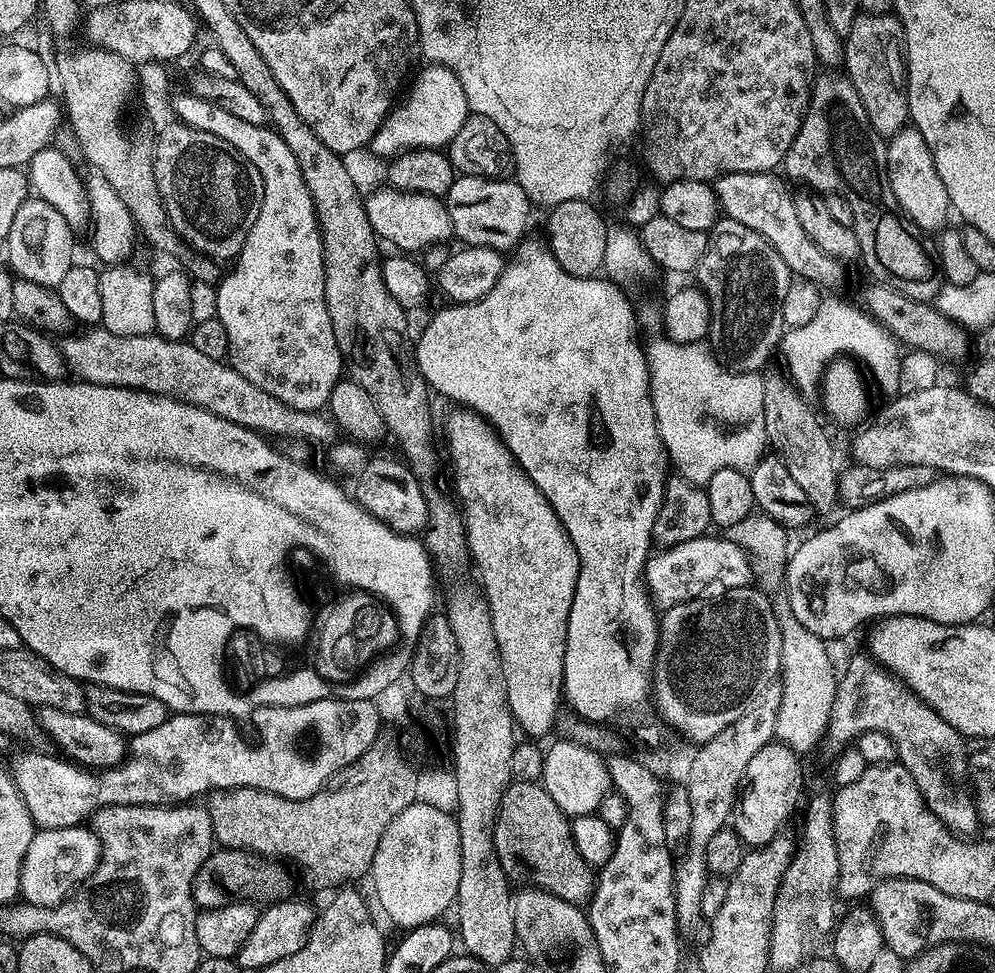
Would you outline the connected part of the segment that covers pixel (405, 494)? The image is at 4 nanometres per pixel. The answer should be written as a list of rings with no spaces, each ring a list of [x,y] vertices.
[[[369,459],[366,470],[362,470],[362,474],[355,477],[354,499],[390,531],[402,536],[416,536],[423,533],[428,526],[426,498],[422,498],[422,486],[418,486],[407,464],[396,460]]]

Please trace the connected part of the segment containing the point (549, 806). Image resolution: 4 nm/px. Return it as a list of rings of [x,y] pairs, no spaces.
[[[517,780],[509,784],[502,794],[502,802],[496,815],[494,846],[505,872],[512,874],[515,873],[515,868],[528,868],[529,874],[532,875],[531,883],[535,887],[544,888],[550,894],[577,906],[587,905],[591,900],[592,892],[596,889],[597,873],[593,865],[584,861],[582,854],[578,854],[578,846],[574,846],[569,817],[564,815],[564,811],[554,802],[554,798],[550,798],[543,783]]]

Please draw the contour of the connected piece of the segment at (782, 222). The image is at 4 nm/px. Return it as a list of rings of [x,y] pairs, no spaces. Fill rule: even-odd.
[[[731,172],[719,177],[714,184],[716,197],[720,200],[721,213],[734,222],[742,222],[742,226],[750,226],[778,254],[782,254],[782,262],[786,262],[789,273],[811,284],[840,284],[844,280],[845,265],[835,256],[822,250],[802,230],[798,223],[798,214],[794,211],[792,192],[772,172]],[[844,267],[844,268],[843,268]]]

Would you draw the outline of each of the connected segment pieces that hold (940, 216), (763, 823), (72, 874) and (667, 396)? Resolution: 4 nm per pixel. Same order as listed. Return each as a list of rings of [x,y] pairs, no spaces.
[[[911,126],[898,128],[892,136],[887,137],[886,162],[890,190],[894,190],[894,198],[898,198],[901,212],[925,233],[932,231],[935,233],[943,229],[949,223],[950,205],[946,186],[942,186],[942,178],[938,178],[930,146],[926,146],[926,138],[922,138],[917,128]]]
[[[773,742],[762,746],[746,766],[746,774],[736,793],[736,807],[732,809],[730,827],[745,845],[758,846],[773,839],[786,820],[794,800],[804,786],[801,757],[788,744]]]
[[[83,825],[37,829],[20,864],[21,897],[32,905],[51,908],[73,891],[96,868],[100,859],[100,843],[95,833]]]
[[[663,334],[657,336],[657,340],[646,344],[648,393],[671,467],[682,479],[701,486],[708,485],[718,470],[748,472],[755,468],[756,463],[764,459],[768,448],[766,418],[762,410],[763,379],[755,372],[725,366],[707,347],[703,348],[703,343],[679,344]]]

